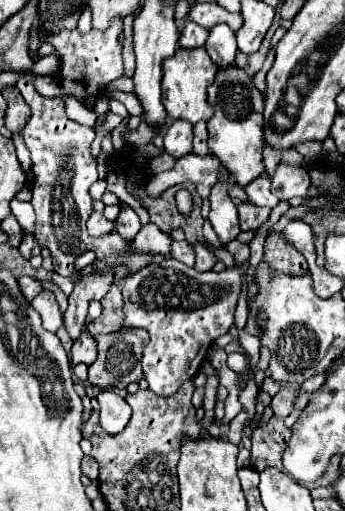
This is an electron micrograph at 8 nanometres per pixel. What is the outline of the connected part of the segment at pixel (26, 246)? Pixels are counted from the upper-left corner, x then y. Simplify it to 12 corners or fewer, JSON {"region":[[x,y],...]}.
{"region":[[23,232],[19,252],[23,258],[31,258],[35,238],[31,232]]}

